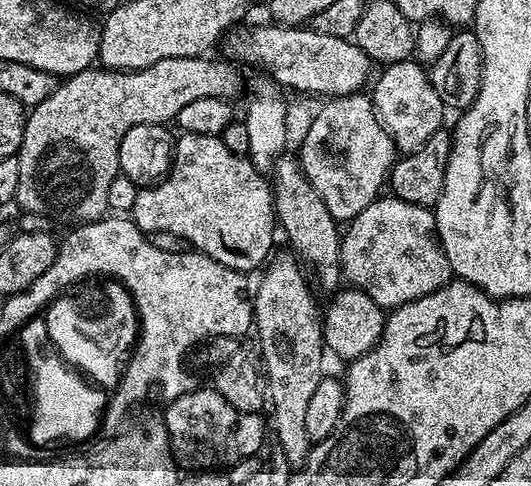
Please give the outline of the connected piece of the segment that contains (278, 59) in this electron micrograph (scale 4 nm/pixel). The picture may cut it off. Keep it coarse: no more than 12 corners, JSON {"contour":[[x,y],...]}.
{"contour":[[311,27],[229,29],[223,56],[285,90],[345,97],[374,62]]}

